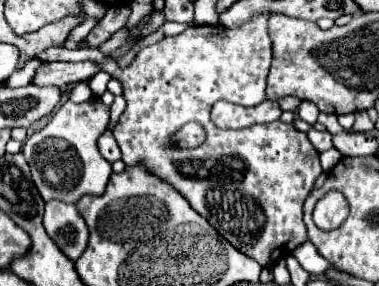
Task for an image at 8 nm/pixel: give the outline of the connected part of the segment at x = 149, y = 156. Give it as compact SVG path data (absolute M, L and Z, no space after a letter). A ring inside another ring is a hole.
M256 16L250 24L242 28L224 26L194 26L178 36L164 38L148 48L142 48L136 60L126 68L118 70L116 61L106 56L98 48L69 50L65 47L50 47L48 52L38 54L42 62L81 62L92 60L102 71L108 72L122 84L126 110L114 128L114 138L122 150L122 162L126 166L144 166L150 174L174 186L190 206L204 216L230 244L240 252L252 256L260 266L270 268L278 258L288 256L296 246L308 240L306 226L302 222L302 204L310 194L316 178L322 174L318 152L312 142L294 124L272 122L256 124L242 130L222 130L210 120L210 108L218 100L218 88L224 88L224 80L266 80L272 60L272 44L266 28L268 16ZM198 122L206 130L206 140L196 148L174 146L170 136L174 136L184 124Z

